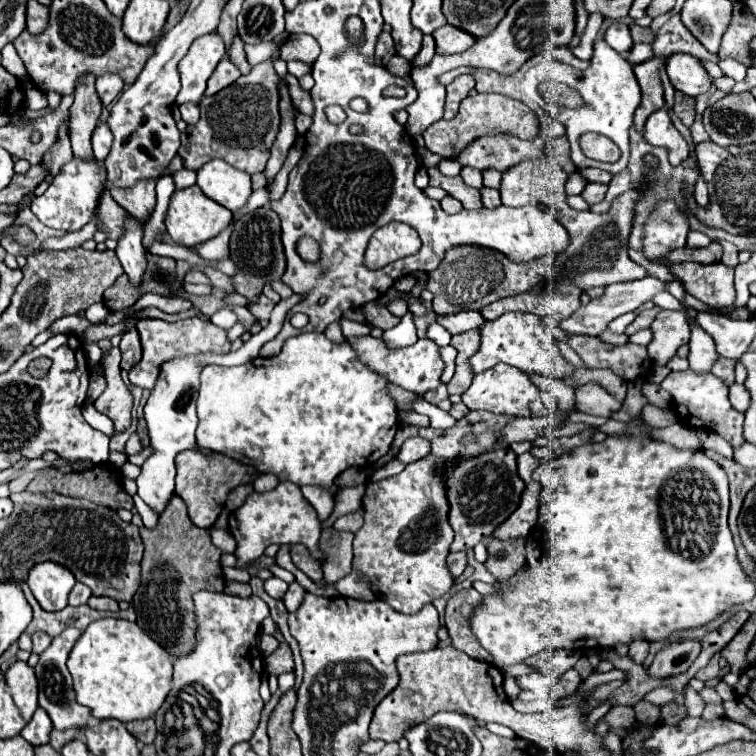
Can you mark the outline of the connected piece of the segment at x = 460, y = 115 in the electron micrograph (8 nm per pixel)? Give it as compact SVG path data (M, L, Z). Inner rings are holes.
M475 94L475 96L467 96L461 102L455 118L433 122L423 132L423 138L425 138L425 146L431 152L441 154L445 158L453 158L453 156L457 156L457 152L461 152L461 148L465 148L465 144L469 144L477 136L485 136L489 132L511 132L519 138L535 138L539 132L539 120L537 120L535 112L519 100L511 100L501 94Z

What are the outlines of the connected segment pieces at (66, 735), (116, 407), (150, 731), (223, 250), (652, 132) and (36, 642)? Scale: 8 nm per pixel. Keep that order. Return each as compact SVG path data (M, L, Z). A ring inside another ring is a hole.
M53 730L49 744L51 744L55 750L61 750L67 742L71 742L71 740L75 740L75 738L77 738L77 732L57 732L57 730Z
M111 348L109 354L103 356L103 366L105 366L105 380L107 388L105 392L93 402L95 408L103 414L107 414L115 422L115 430L121 432L129 428L131 424L131 410L133 410L133 396L127 390L127 386L121 380L121 352L119 348Z
M153 718L127 722L127 730L143 744L151 744L153 738L155 738L155 722L153 722Z
M231 226L221 232L217 238L207 240L207 244L197 246L197 250L207 258L207 260L217 260L217 258L229 258L229 236L231 236Z
M657 110L653 116L647 118L643 138L653 146L669 148L669 162L671 166L679 166L689 156L689 146L685 146L685 138L675 130L669 112Z
M35 632L33 634L33 652L41 654L51 644L51 636L47 632Z

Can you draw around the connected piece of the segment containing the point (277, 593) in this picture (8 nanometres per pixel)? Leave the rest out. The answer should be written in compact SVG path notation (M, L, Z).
M269 578L269 580L265 580L265 592L271 596L271 598L283 598L283 594L285 594L285 590L287 590L289 586L287 586L287 582L283 582L283 580L279 580L279 578Z

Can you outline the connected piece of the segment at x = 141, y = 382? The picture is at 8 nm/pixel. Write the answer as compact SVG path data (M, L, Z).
M145 318L137 322L137 330L143 344L143 358L141 362L129 372L129 382L143 390L153 390L155 382L161 374L161 366L173 358L193 356L193 354L227 354L231 344L227 340L227 332L205 322L201 318L185 318L177 322L165 322L159 318Z

